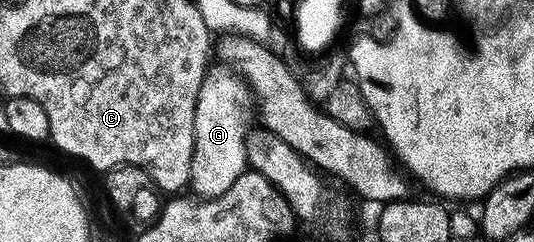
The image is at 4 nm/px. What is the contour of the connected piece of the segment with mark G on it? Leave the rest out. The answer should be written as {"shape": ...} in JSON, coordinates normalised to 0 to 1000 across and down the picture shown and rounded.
{"shape":[[[412,260],[386,285],[384,322],[373,360],[373,409],[365,426],[365,591],[354,727],[358,781],[363,781],[360,793],[371,818],[390,822],[418,810],[433,773],[433,756],[440,756],[448,723],[463,711],[459,579],[466,570],[470,521],[476,512],[472,500],[478,500],[478,405],[459,331]]]}

